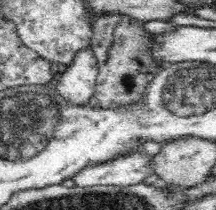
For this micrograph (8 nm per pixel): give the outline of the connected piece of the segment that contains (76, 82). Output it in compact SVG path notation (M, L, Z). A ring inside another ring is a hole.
M90 44L74 56L73 63L65 73L56 76L56 92L71 105L89 103L90 98L95 95L98 74L97 56Z

